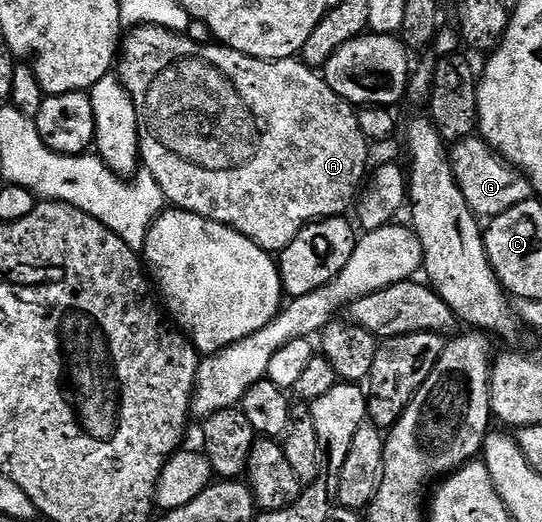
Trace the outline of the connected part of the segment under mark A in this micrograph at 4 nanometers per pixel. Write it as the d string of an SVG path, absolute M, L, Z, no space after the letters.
M187 35L182 47L178 45L178 53L202 53L218 65L224 65L230 77L234 77L240 85L246 101L252 99L256 111L260 113L260 117L264 117L264 123L252 145L250 161L238 171L230 173L201 171L182 163L166 149L162 149L156 141L138 141L141 164L159 184L165 200L171 206L186 209L190 213L208 218L209 221L240 231L240 235L252 239L260 248L271 251L288 248L302 229L323 217L343 216L347 212L345 209L349 210L355 204L367 180L366 164L370 161L371 146L360 131L355 106L336 95L325 76L311 69L301 59L261 61L217 43L203 43L200 47L194 47L194 40L193 36Z

